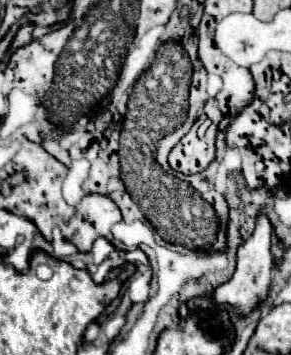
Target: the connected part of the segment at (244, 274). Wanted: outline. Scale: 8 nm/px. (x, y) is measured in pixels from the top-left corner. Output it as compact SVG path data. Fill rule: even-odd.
M261 212L261 214L257 216L255 232L253 232L251 238L245 240L245 244L241 244L239 250L237 250L237 268L235 268L233 276L213 292L215 302L227 302L227 304L231 304L239 314L249 314L249 312L255 310L257 304L267 296L267 292L269 292L267 288L269 288L269 284L271 284L271 280L273 280L271 234L273 234L271 222L269 222L267 214Z

